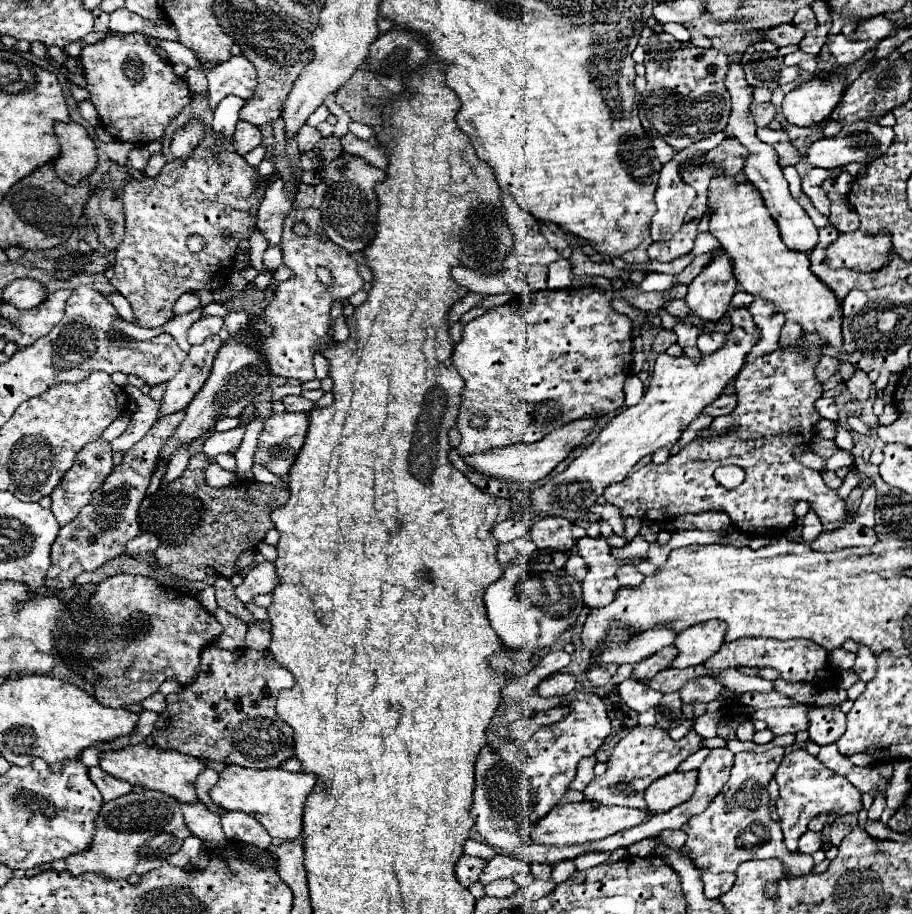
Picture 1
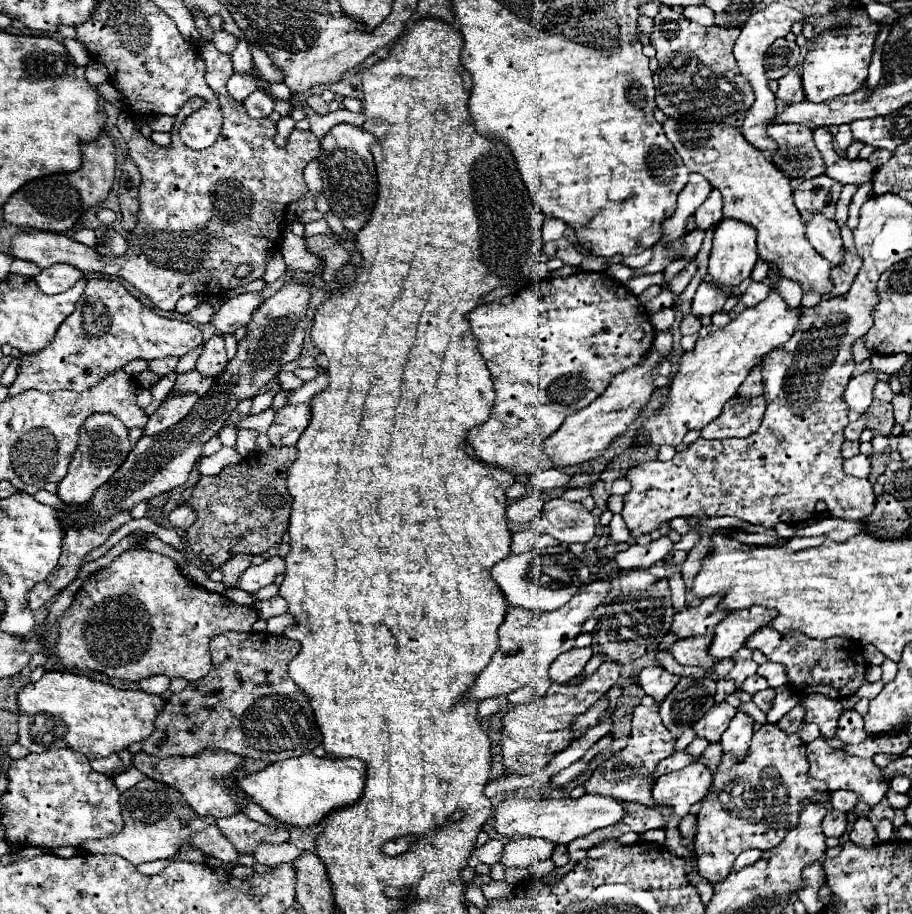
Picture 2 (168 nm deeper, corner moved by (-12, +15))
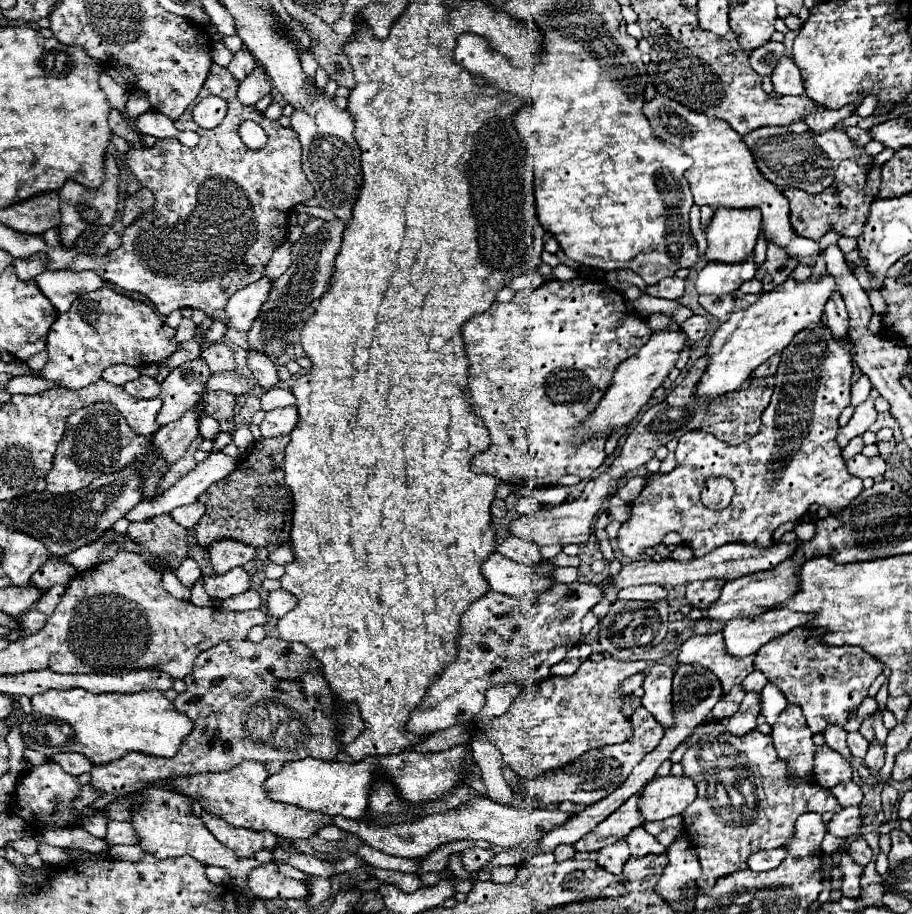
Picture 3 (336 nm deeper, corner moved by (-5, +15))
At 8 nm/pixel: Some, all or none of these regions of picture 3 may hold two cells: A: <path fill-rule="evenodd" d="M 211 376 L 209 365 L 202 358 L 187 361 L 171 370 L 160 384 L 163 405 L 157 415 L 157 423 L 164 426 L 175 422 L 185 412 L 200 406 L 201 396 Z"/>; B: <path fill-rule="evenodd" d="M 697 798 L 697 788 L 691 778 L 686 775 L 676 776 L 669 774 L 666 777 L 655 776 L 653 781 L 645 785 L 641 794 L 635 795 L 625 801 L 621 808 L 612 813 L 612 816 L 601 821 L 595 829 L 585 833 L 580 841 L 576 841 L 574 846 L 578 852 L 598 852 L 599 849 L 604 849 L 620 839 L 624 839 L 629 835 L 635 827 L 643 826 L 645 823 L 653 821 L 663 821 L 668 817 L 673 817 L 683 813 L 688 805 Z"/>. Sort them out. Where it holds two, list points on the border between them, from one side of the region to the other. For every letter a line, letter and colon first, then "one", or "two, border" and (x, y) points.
A: one
B: two, border (638, 795), (637, 808), (640, 813), (641, 825)

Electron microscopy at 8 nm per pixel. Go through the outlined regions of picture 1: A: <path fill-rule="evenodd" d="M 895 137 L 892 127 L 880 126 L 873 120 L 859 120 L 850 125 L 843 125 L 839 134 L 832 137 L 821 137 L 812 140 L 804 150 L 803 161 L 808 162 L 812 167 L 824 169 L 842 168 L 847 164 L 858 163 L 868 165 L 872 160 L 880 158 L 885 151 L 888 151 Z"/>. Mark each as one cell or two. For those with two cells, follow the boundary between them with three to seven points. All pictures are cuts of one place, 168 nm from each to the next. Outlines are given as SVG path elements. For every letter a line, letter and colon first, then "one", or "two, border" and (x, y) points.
A: one

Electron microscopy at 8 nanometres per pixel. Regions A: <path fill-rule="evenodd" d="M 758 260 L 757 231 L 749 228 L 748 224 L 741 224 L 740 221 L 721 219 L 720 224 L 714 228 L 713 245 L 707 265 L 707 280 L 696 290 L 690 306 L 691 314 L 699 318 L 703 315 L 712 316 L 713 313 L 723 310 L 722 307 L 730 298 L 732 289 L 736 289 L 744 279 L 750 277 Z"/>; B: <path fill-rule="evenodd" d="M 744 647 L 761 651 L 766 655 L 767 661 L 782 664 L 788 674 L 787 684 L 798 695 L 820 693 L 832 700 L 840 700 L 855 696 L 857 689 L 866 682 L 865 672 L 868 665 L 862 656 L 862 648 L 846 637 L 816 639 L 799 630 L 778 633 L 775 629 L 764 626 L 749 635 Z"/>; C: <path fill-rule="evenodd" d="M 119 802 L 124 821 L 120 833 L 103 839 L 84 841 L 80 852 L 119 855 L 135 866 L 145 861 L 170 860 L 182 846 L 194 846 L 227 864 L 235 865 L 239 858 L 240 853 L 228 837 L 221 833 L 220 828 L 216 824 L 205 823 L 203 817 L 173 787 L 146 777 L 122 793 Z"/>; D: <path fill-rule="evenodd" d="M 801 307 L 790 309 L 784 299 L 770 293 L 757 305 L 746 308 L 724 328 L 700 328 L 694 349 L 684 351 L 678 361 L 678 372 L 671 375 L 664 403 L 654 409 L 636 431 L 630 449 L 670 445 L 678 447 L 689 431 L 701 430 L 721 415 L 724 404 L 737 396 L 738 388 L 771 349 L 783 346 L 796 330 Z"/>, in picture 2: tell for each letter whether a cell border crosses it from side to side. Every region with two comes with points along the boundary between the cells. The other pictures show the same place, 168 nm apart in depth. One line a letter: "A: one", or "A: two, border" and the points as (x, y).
A: two, border (706, 280), (718, 287), (729, 293)
B: one
C: one
D: one

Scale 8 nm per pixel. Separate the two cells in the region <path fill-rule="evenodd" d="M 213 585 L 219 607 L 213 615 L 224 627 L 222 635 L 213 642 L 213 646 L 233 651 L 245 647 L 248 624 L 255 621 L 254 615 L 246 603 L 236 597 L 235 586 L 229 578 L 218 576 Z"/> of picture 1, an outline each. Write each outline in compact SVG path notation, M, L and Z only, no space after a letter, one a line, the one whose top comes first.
M218 576L213 584L216 590L216 602L218 607L223 608L224 611L230 612L235 616L239 616L246 625L255 621L254 615L250 613L246 607L246 603L241 602L235 594L235 586L232 585L229 578Z
M220 607L216 609L213 615L224 627L222 635L213 642L213 646L233 651L238 647L245 647L248 625L239 616L230 614Z

